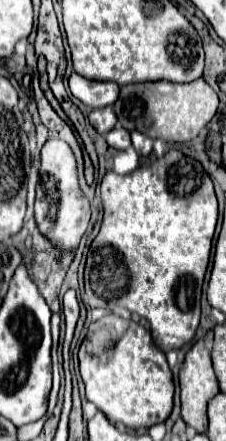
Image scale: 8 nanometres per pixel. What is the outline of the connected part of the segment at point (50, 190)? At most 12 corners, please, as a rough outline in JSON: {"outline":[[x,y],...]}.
{"outline":[[68,143],[42,147],[36,223],[60,251],[76,249],[90,203]]}

